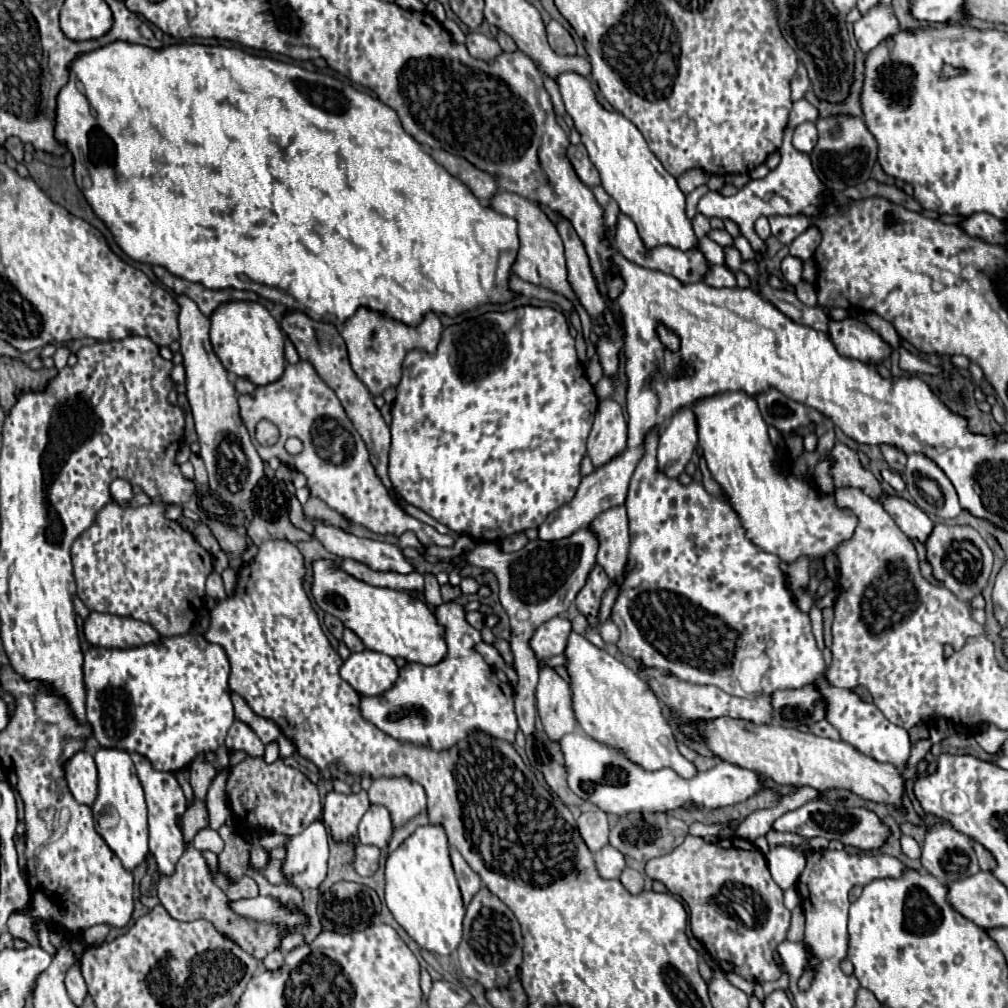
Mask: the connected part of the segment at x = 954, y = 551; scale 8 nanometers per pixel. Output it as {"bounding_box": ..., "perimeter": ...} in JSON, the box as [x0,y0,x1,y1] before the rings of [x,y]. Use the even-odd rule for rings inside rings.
{"bounding_box":[927,524,993,602],"perimeter":[[[935,524],[931,538],[927,540],[927,560],[933,566],[933,574],[937,580],[945,584],[959,600],[971,602],[973,596],[981,594],[987,586],[991,570],[993,570],[993,552],[987,542],[979,536],[971,526],[947,526]]]}

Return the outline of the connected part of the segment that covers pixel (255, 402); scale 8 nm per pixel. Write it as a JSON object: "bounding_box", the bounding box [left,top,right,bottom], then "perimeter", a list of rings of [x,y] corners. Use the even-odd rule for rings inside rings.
{"bounding_box":[239,362,453,548],"perimeter":[[[309,362],[289,364],[289,366],[285,368],[283,378],[281,378],[279,382],[269,384],[269,386],[261,386],[261,388],[257,388],[253,394],[239,396],[239,408],[241,408],[241,418],[243,418],[249,434],[251,434],[251,440],[253,440],[259,456],[261,456],[265,462],[275,456],[275,458],[279,458],[283,464],[287,464],[287,466],[295,468],[297,472],[305,474],[305,476],[307,476],[307,488],[309,488],[311,496],[313,496],[313,498],[321,498],[329,508],[337,510],[337,512],[339,512],[343,518],[347,518],[349,522],[361,524],[361,526],[369,528],[369,530],[375,532],[375,534],[401,536],[403,532],[411,530],[411,532],[415,532],[415,536],[419,538],[419,542],[421,542],[423,546],[449,546],[449,548],[453,546],[453,538],[451,538],[451,536],[439,534],[435,528],[431,528],[431,526],[423,524],[421,520],[405,514],[405,512],[393,502],[393,498],[389,496],[387,488],[379,482],[379,478],[377,478],[377,474],[375,474],[375,470],[373,470],[373,466],[371,466],[371,462],[369,462],[367,448],[365,448],[361,436],[357,434],[357,430],[353,428],[353,424],[349,422],[349,418],[345,416],[339,398],[337,398],[335,392],[317,376],[317,372],[313,370],[313,366],[311,366]],[[263,418],[265,418],[265,420],[271,420],[271,422],[279,428],[279,432],[281,432],[279,442],[277,442],[275,446],[269,446],[269,448],[261,446],[261,444],[255,440],[255,426],[257,426],[257,422],[263,420]],[[293,436],[303,442],[303,452],[297,454],[297,456],[287,454],[285,448],[283,448],[285,440],[287,440],[287,438],[293,438]]]}

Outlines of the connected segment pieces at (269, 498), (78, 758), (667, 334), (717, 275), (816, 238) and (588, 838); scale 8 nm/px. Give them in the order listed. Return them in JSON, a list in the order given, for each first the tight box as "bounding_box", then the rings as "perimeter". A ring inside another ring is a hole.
[{"bounding_box":[247,474,311,544],"perimeter":[[[269,474],[259,480],[251,500],[253,518],[247,522],[247,534],[255,544],[269,538],[283,538],[289,542],[311,540],[309,534],[297,530],[289,522],[289,500],[291,494],[285,482]]]},{"bounding_box":[63,750,97,806],"perimeter":[[[79,750],[73,758],[63,764],[67,786],[79,804],[91,806],[97,794],[97,766],[93,754]]]},{"bounding_box":[657,324,681,352],"perimeter":[[[657,324],[657,336],[659,336],[661,344],[663,344],[667,350],[679,352],[679,348],[681,348],[681,338],[679,338],[673,330],[669,330],[665,324]]]},{"bounding_box":[703,264,737,288],"perimeter":[[[709,264],[703,276],[703,282],[713,288],[735,288],[737,286],[733,272],[727,270],[725,266],[715,266],[715,264]]]},{"bounding_box":[789,226,821,262],"perimeter":[[[809,226],[809,228],[807,228],[799,238],[795,238],[795,242],[789,246],[791,256],[799,258],[801,262],[807,262],[807,260],[813,256],[815,248],[819,246],[819,242],[821,242],[819,230],[817,230],[815,226]]]},{"bounding_box":[577,810,609,852],"perimeter":[[[591,810],[591,812],[583,812],[577,820],[579,832],[583,842],[587,844],[587,848],[591,852],[601,850],[607,842],[609,842],[609,824],[607,824],[607,814],[603,814],[601,810]]]}]

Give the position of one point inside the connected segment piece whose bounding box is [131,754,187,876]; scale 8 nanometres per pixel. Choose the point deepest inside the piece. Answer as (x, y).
(165, 800)

